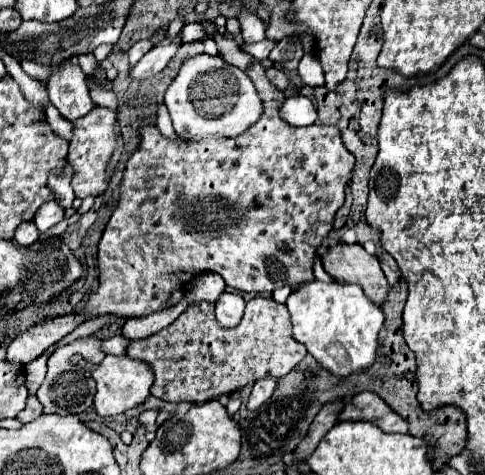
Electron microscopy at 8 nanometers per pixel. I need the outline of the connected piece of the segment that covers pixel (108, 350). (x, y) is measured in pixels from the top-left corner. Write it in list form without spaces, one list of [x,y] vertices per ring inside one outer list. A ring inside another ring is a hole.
[[[112,336],[112,338],[102,340],[104,354],[124,354],[126,346],[128,346],[128,342],[124,336]]]

